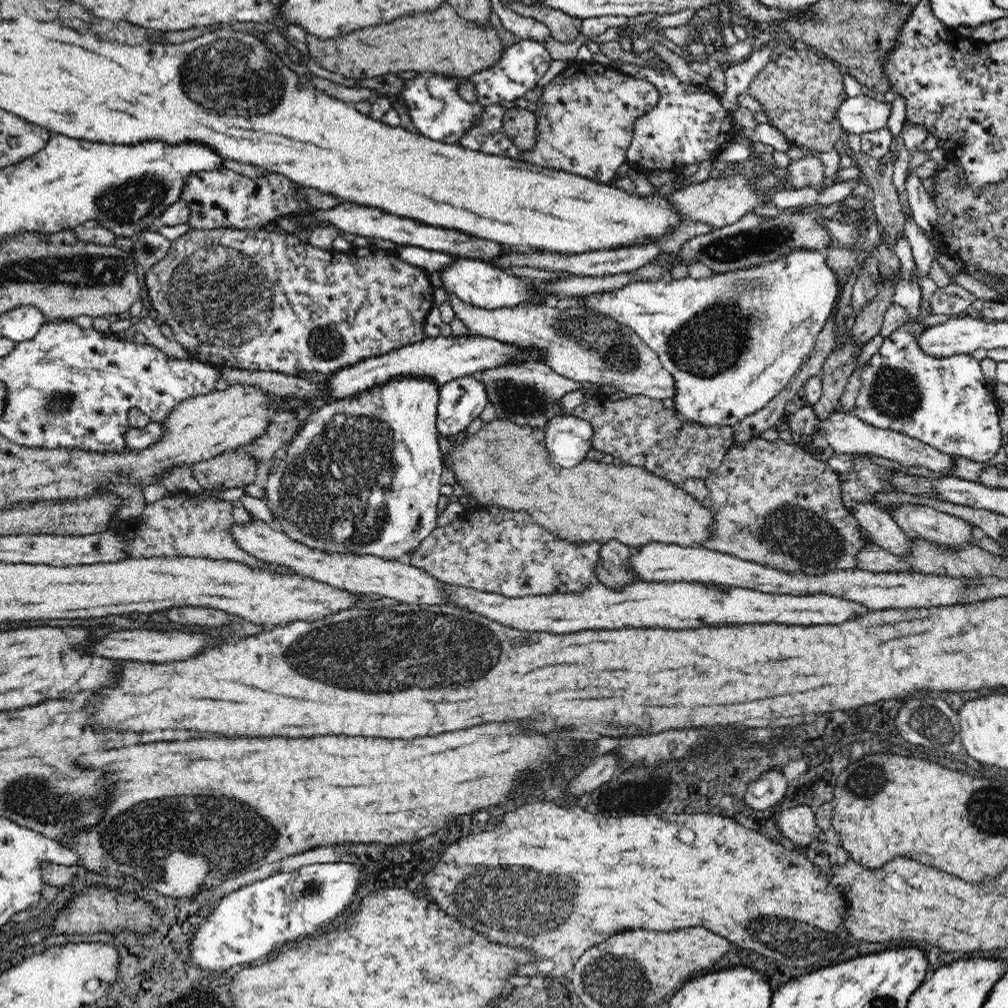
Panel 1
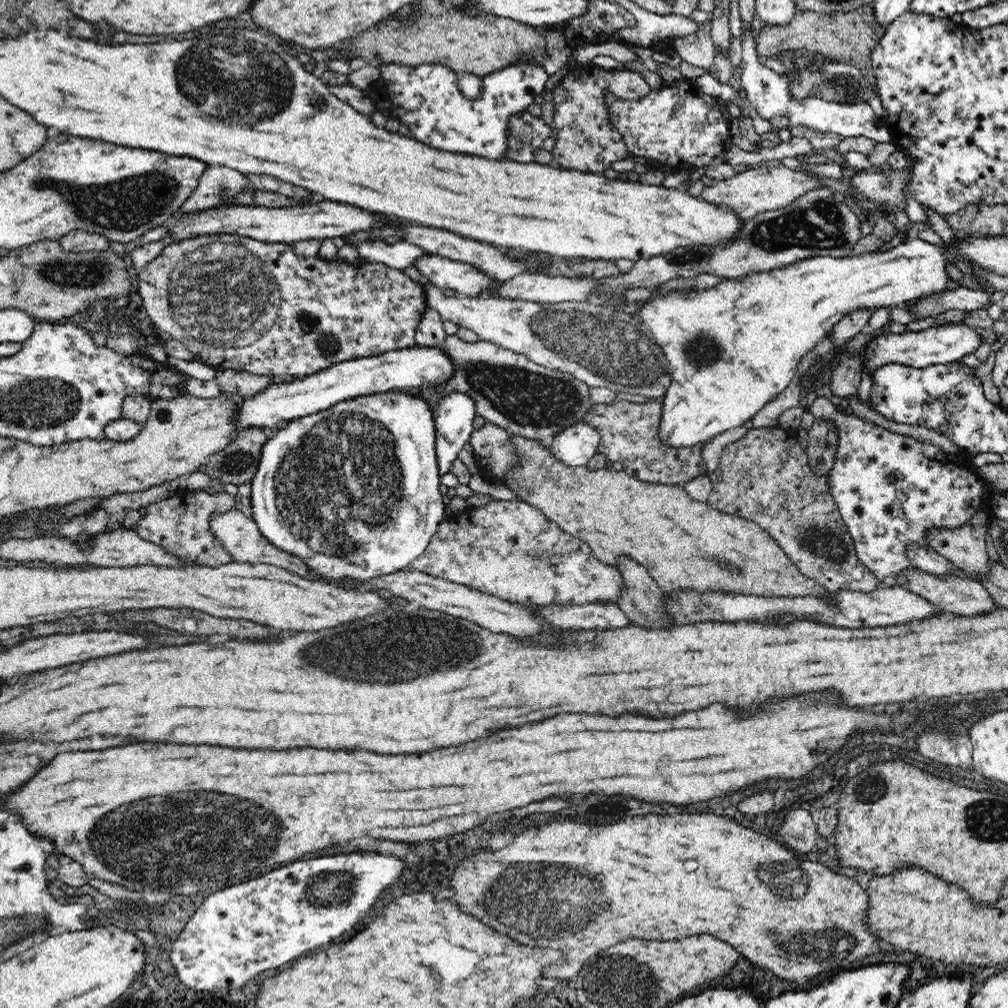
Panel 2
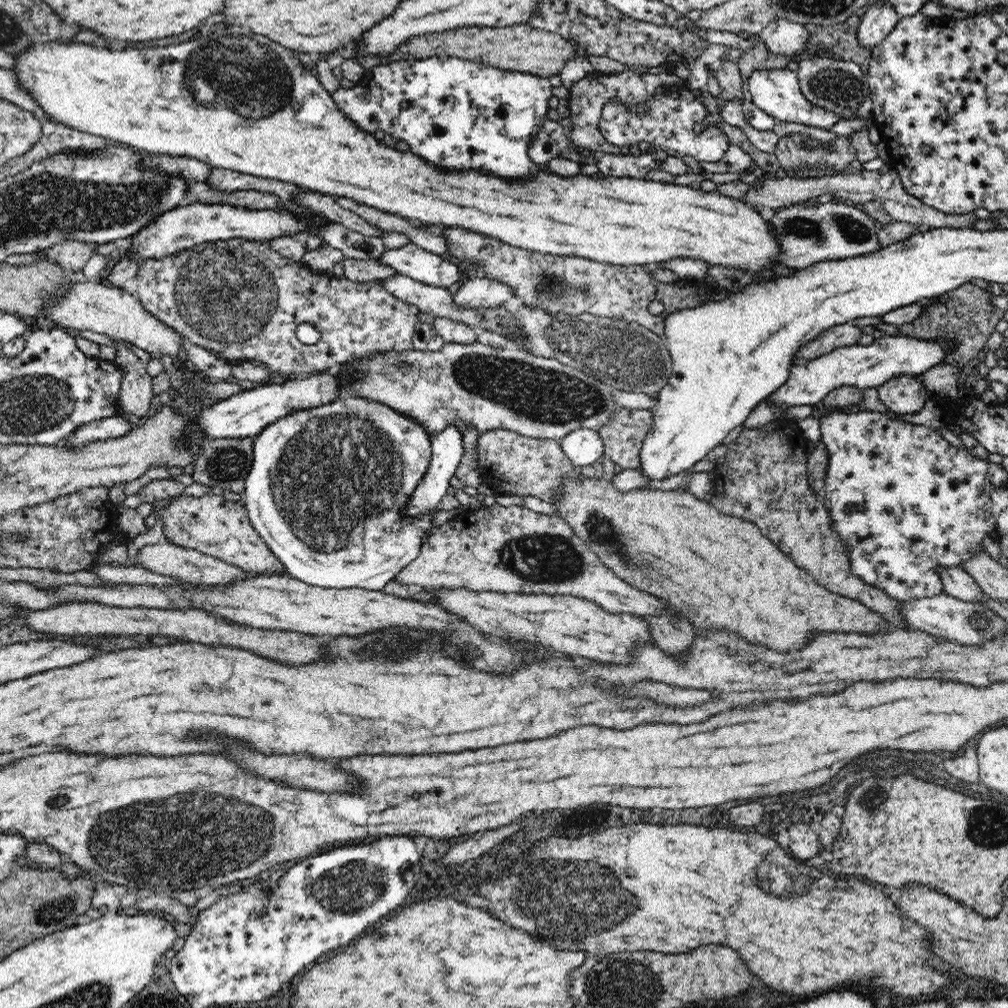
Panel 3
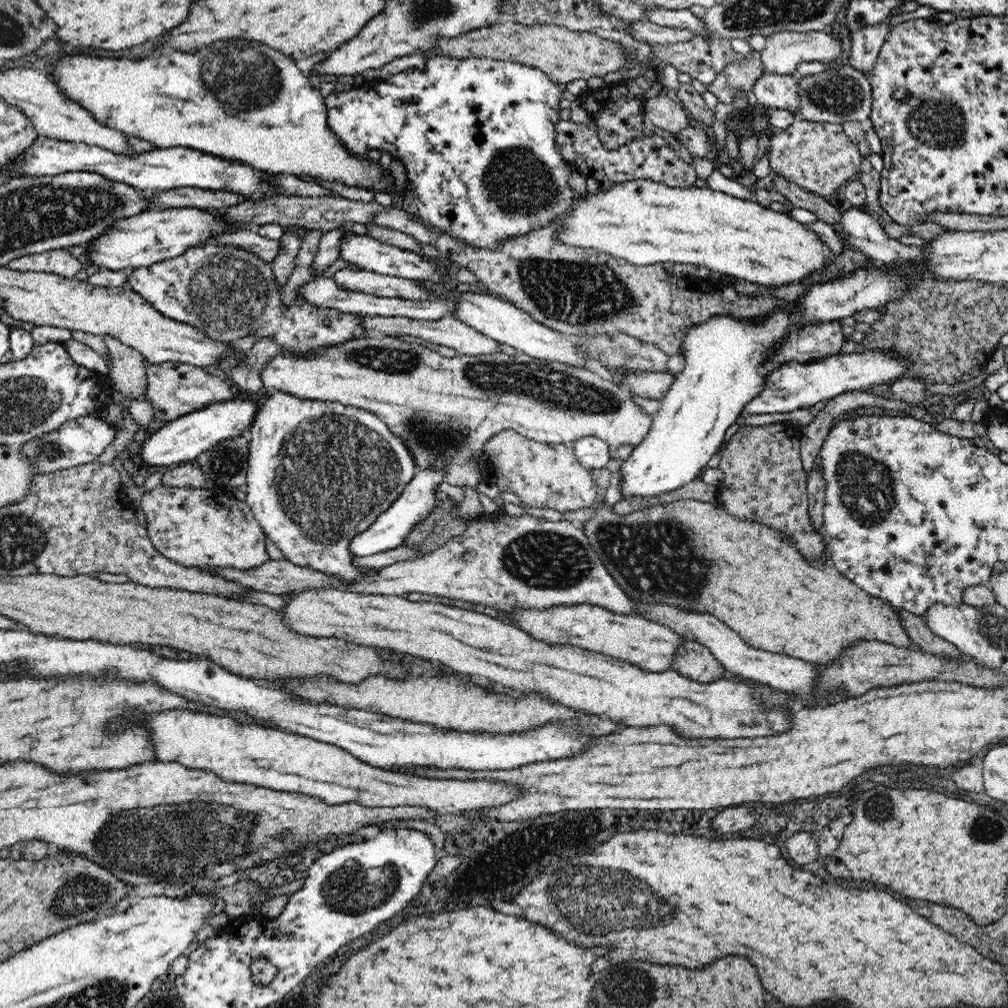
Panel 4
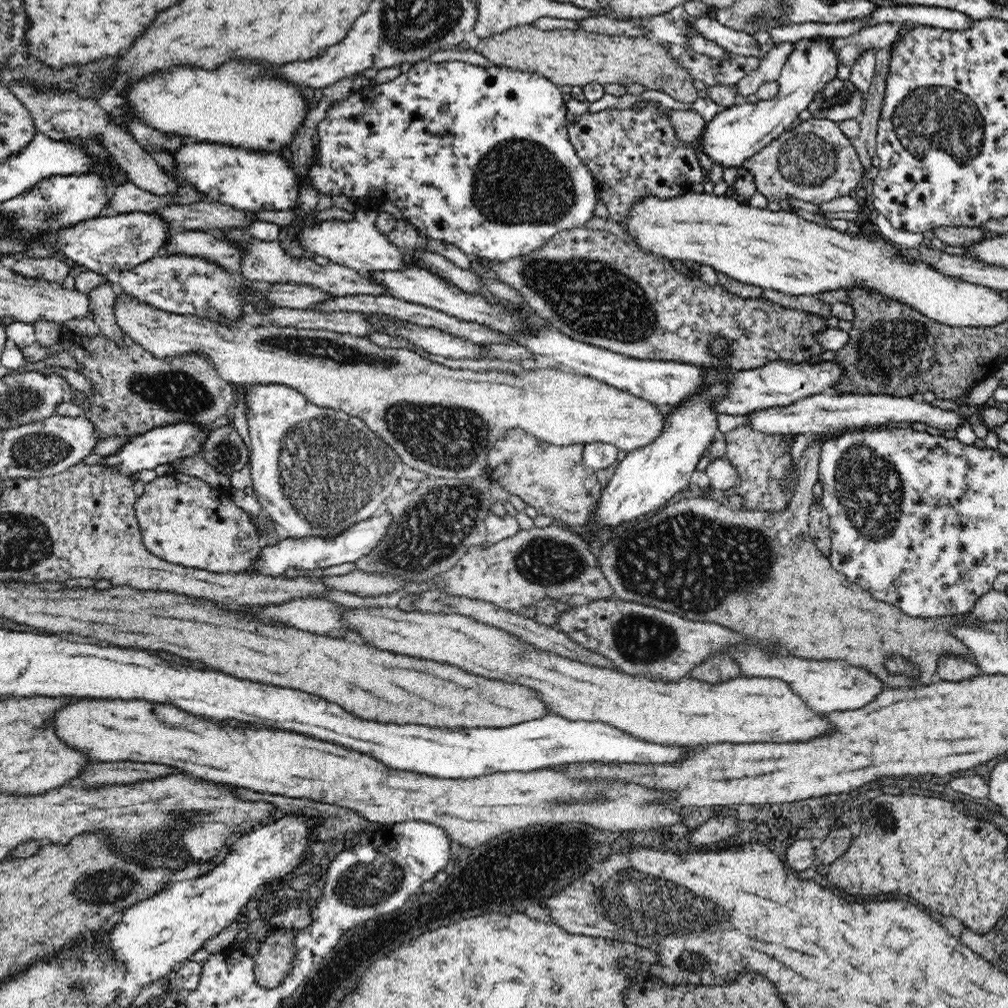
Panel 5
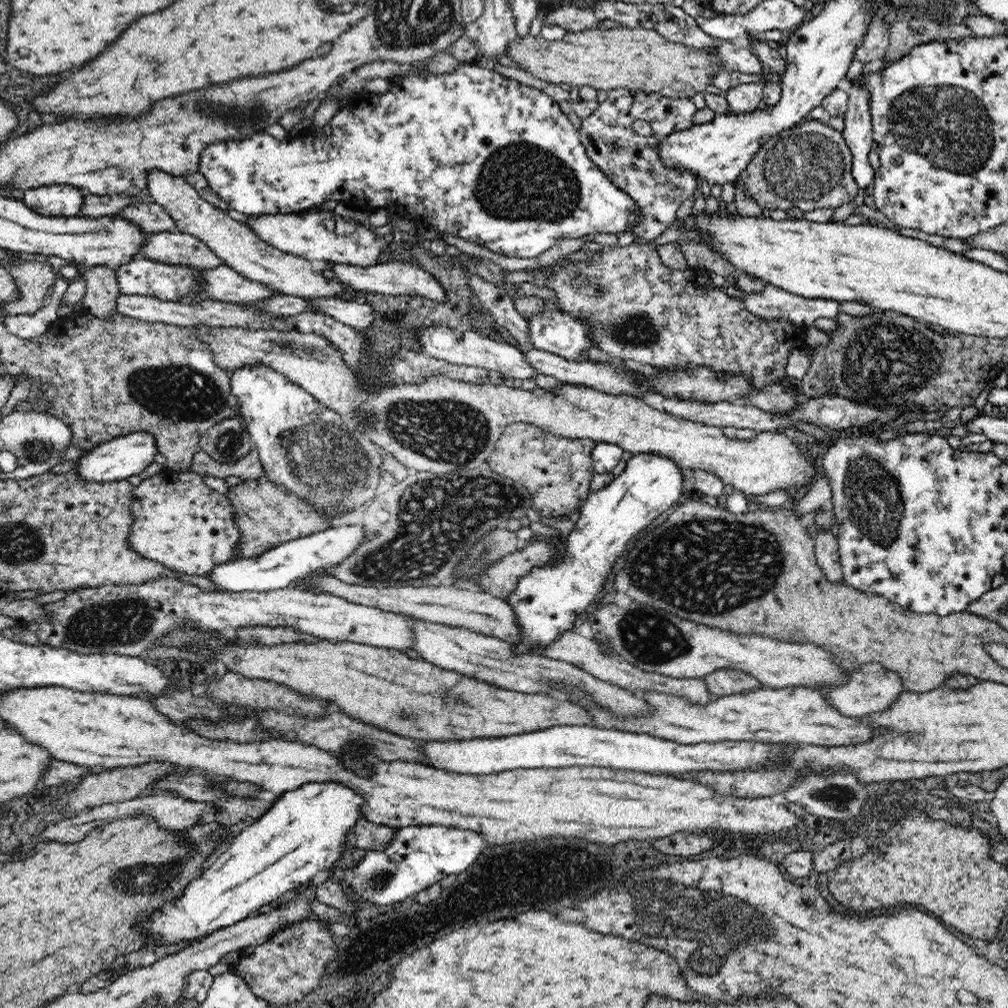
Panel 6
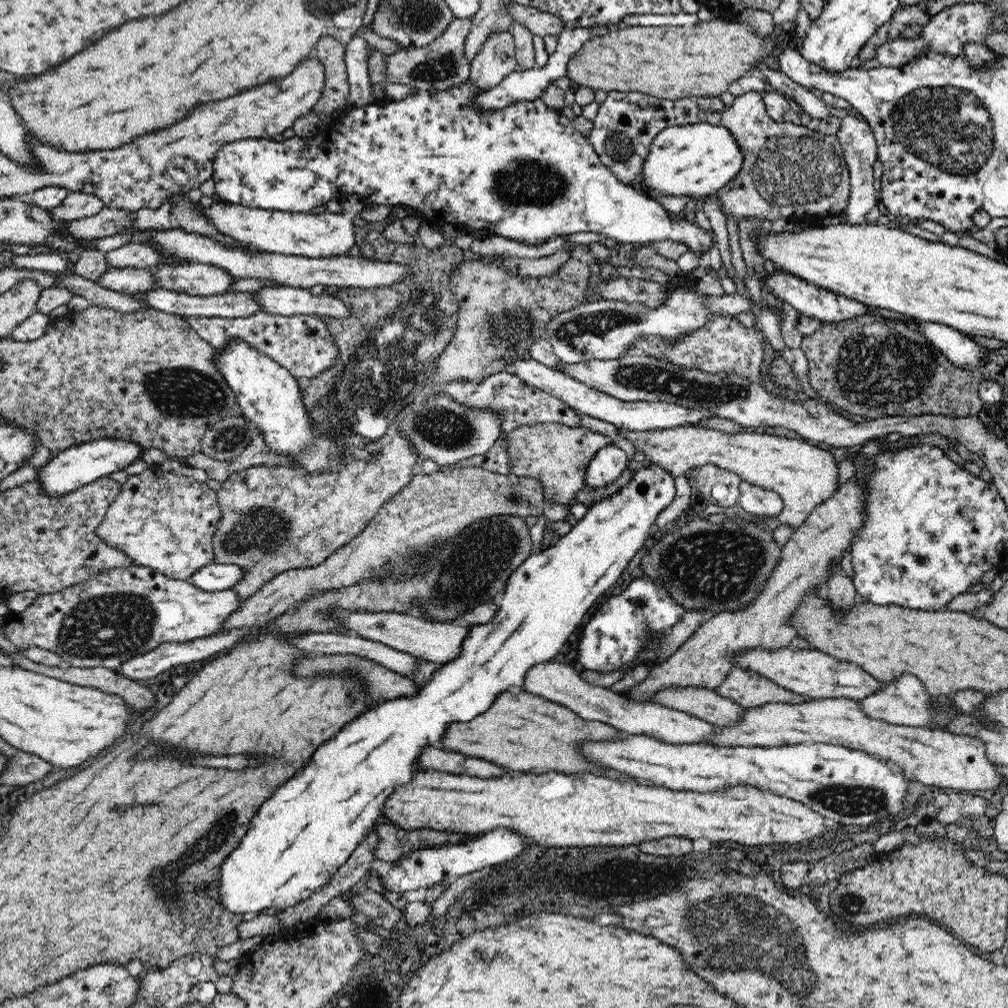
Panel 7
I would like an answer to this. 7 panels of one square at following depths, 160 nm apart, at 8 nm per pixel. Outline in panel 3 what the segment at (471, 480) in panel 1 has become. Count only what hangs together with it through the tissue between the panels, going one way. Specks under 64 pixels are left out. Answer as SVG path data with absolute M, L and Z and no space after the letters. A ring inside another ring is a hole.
M603 476L600 479L564 479L562 500L557 504L560 516L574 529L574 532L595 552L600 560L616 573L622 580L631 584L634 588L641 591L649 592L654 596L662 598L671 606L675 606L679 612L683 612L687 619L692 623L693 627L705 629L718 629L722 631L734 632L740 634L741 639L748 640L750 644L756 646L770 646L772 650L778 652L790 652L790 650L800 650L804 648L810 638L818 632L855 632L858 634L878 634L887 633L892 628L889 621L882 614L868 608L855 598L842 596L836 592L829 591L824 585L820 584L812 575L802 568L798 568L796 563L780 550L777 544L774 544L764 533L761 532L758 525L742 520L738 517L728 516L720 512L712 501L695 498L692 493L684 489L676 489L671 491L663 491L652 489L638 490L620 493L616 491L614 485L608 481L608 476Z

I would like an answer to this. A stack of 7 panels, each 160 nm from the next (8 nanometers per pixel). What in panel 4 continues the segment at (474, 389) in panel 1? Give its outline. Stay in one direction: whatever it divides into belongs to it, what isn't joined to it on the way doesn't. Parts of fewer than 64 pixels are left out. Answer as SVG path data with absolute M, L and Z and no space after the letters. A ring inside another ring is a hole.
M432 469L422 470L413 476L402 494L398 495L398 499L394 500L394 503L386 508L368 528L364 528L364 532L358 532L350 540L348 549L352 556L370 556L370 554L386 552L386 550L400 546L402 538L410 532L410 528L414 528L414 522L418 524L418 520L428 516L428 512L435 507L433 505L435 504L436 488L443 481L442 478L444 478L444 471L432 471Z

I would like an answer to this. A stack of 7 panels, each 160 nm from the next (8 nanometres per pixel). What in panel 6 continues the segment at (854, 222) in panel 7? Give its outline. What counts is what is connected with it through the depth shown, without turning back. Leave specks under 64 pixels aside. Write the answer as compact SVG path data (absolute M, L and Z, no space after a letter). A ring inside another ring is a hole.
M858 85L851 88L843 121L844 128L840 132L851 159L852 178L858 190L866 190L875 179L875 171L868 162L868 154L874 145L868 91L860 89Z

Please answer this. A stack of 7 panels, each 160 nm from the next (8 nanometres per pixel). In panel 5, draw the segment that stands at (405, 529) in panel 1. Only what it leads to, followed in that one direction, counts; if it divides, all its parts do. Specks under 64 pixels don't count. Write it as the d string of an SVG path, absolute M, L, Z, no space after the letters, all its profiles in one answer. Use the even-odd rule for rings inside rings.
M246 384L243 387L243 392L238 393L246 403L246 416L249 426L249 434L251 444L251 477L253 480L253 487L255 490L254 498L261 505L265 515L272 520L280 532L282 538L290 538L290 536L321 536L322 538L332 538L336 534L340 534L344 530L350 528L352 524L356 524L362 520L366 520L370 516L377 514L377 510L383 506L392 490L396 488L398 479L406 468L402 459L384 443L376 433L370 431L364 421L358 417L348 416L345 412L337 411L336 409L321 407L310 402L305 396L298 392L295 388L284 384Z

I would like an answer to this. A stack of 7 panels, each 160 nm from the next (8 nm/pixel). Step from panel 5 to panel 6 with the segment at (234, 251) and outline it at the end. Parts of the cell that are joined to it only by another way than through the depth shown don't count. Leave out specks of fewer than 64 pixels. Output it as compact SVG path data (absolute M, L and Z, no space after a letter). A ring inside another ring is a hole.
M168 231L147 234L145 246L138 252L137 258L200 270L224 264L204 242L194 236Z

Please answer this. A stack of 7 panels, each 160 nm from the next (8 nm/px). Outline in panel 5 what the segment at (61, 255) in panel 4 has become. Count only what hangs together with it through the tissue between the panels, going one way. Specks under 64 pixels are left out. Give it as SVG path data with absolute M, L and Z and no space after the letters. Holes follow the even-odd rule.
M59 256L47 258L20 257L9 264L12 271L26 278L44 279L62 284L68 276L68 266Z

